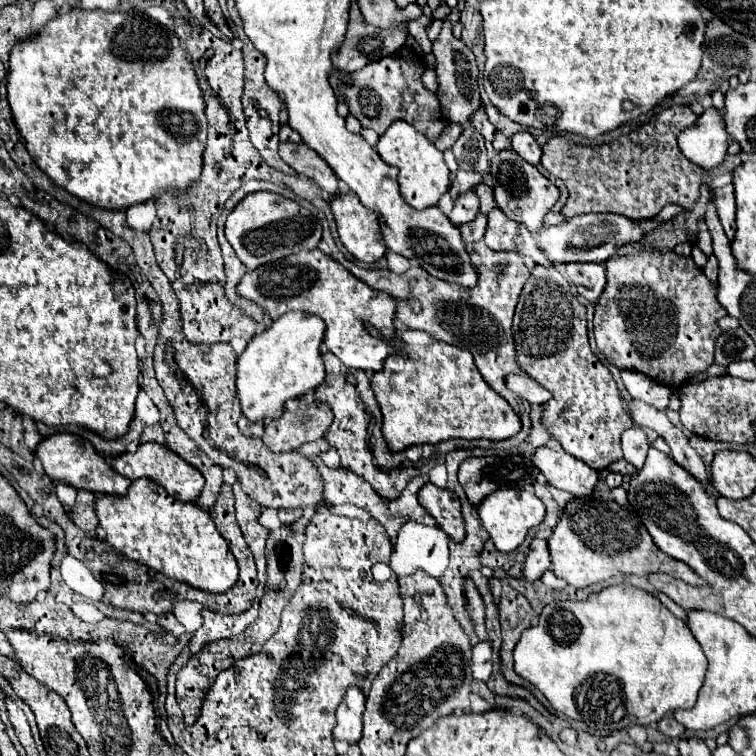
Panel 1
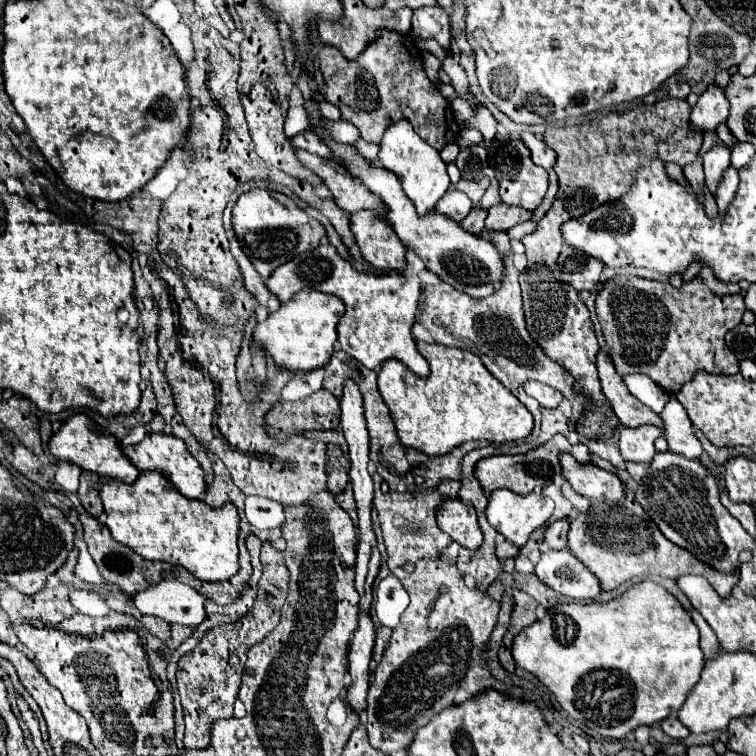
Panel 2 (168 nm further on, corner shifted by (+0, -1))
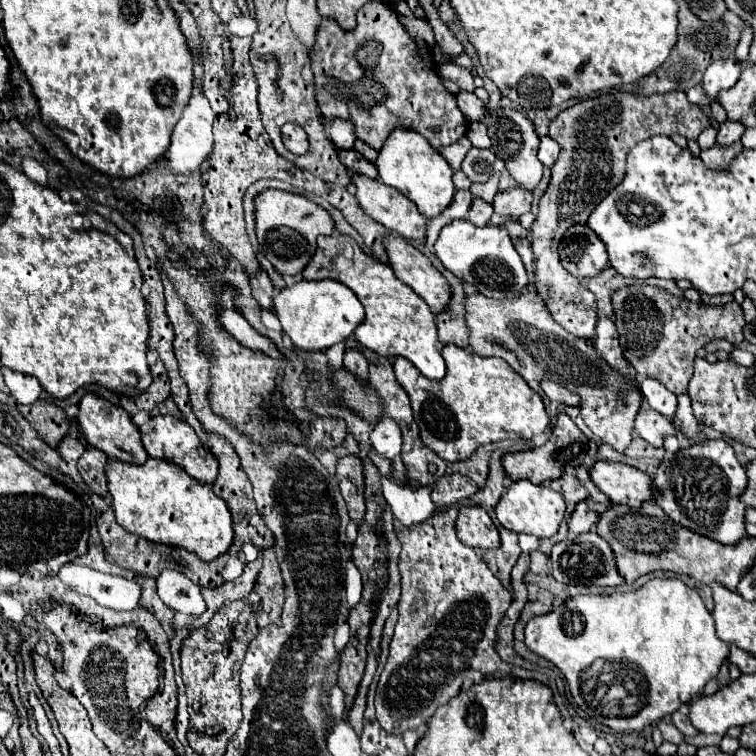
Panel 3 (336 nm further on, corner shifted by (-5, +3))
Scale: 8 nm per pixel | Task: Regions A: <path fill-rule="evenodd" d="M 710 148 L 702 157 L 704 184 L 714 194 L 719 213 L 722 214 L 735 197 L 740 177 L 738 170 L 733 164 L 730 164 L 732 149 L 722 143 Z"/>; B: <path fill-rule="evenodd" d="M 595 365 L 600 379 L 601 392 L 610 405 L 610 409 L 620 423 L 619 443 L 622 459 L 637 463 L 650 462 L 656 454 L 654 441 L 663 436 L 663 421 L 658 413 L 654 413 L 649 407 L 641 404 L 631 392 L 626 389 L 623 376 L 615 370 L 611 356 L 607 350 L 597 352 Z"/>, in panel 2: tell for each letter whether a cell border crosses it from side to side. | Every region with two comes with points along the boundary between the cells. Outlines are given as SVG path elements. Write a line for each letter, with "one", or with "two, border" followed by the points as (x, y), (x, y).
A: two, border (730, 164), (721, 174), (714, 194)
B: two, border (621, 427), (654, 424), (661, 428)

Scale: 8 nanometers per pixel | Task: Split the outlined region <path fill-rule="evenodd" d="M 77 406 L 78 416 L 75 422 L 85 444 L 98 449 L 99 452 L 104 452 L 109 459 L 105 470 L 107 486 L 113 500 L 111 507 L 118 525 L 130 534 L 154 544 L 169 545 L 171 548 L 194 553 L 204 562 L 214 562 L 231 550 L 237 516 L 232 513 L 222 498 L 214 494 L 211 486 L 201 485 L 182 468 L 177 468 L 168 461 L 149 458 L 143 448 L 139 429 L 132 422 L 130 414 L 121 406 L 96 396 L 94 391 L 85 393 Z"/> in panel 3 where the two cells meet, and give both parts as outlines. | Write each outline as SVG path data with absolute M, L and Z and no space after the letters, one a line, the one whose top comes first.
M94 391L85 393L78 406L78 416L75 418L79 433L87 446L104 452L109 460L123 461L132 465L144 465L149 455L143 448L141 433L132 422L127 411L115 403L102 399Z
M148 458L144 465L109 460L105 471L109 494L113 500L111 507L113 507L116 521L130 534L142 537L154 544L169 545L171 548L194 553L199 560L204 562L214 562L231 550L237 516L232 513L222 498L214 494L211 486L201 485L182 468L177 468L168 461L153 458Z

